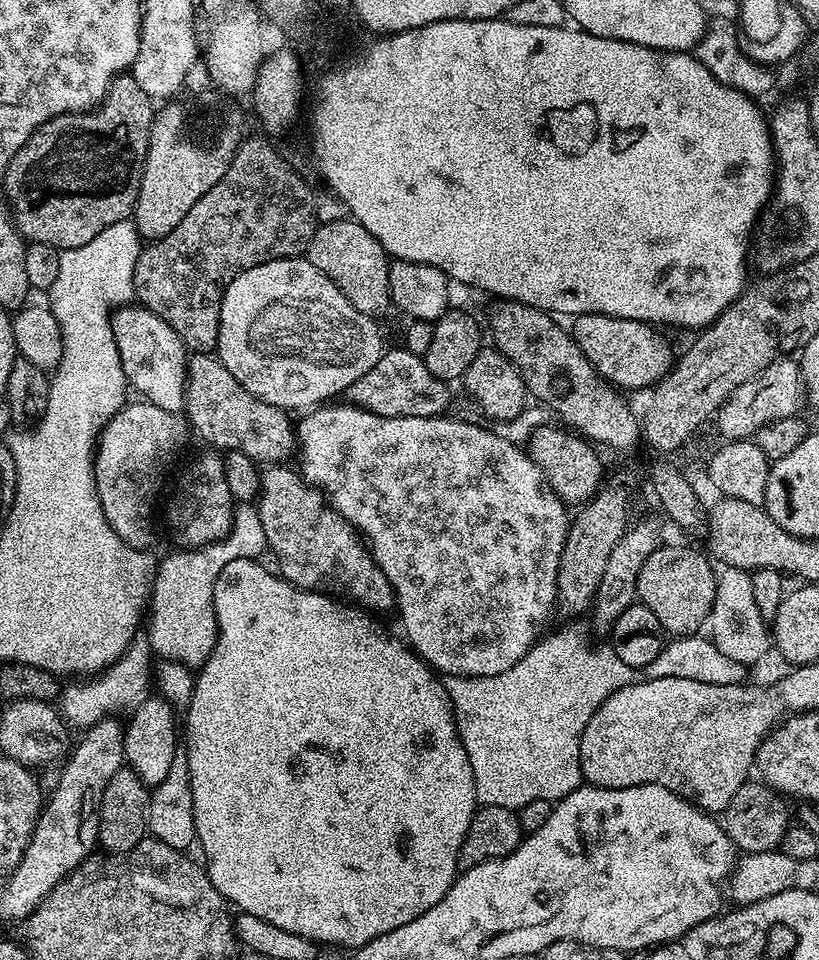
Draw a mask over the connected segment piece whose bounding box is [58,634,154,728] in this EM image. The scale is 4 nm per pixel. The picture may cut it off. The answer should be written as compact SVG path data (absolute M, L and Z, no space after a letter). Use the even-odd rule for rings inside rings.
M138 634L132 640L130 646L123 652L123 654L113 663L110 667L104 669L101 673L97 673L94 677L86 678L83 680L71 681L65 689L61 689L58 701L60 700L60 710L63 714L65 721L73 727L80 726L79 728L87 728L94 723L107 719L112 715L118 714L120 710L129 711L136 708L142 701L146 700L150 694L152 686L152 671L154 668L154 653L149 646L147 637Z

